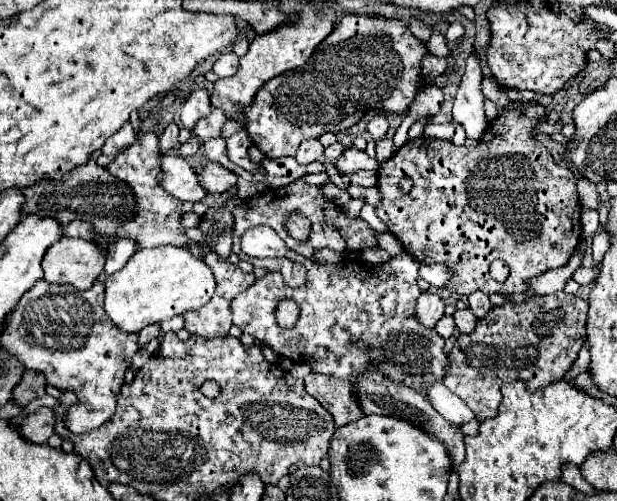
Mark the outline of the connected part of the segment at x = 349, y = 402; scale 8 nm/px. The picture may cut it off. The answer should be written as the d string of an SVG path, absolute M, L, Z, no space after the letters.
M310 373L304 377L306 391L320 401L320 405L332 413L336 427L360 419L364 413L360 411L356 397L352 395L350 383L342 379L334 379L320 373Z

